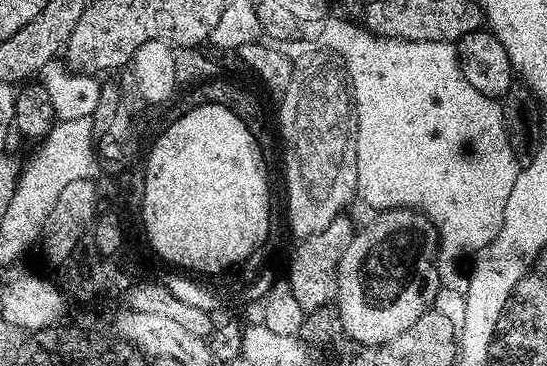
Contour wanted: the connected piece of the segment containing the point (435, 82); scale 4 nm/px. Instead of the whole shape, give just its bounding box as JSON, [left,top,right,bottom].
[322,23,520,259]

